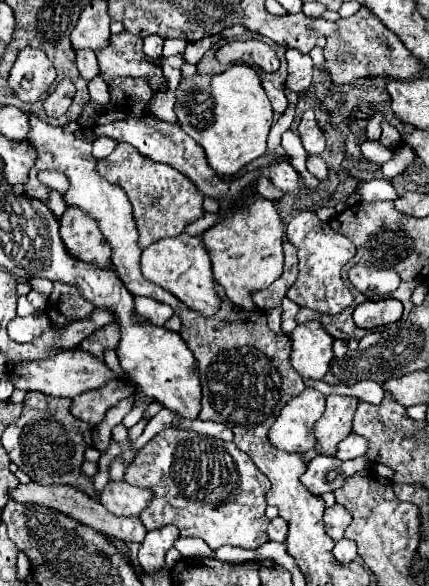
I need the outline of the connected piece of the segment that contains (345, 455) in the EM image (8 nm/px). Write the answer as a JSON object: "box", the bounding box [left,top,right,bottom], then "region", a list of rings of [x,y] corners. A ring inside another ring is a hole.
{"box":[336,432,368,460],"region":[[[350,432],[340,444],[338,444],[338,454],[336,458],[340,460],[352,460],[358,456],[364,456],[368,450],[368,440],[356,432]]]}

